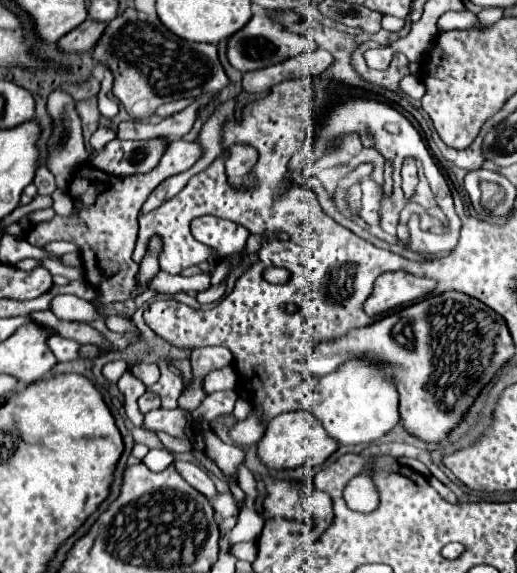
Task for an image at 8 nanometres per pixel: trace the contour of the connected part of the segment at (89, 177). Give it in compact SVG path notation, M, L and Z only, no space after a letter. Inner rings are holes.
M175 140L171 142L171 148L167 148L167 152L163 154L159 168L151 174L117 178L117 176L103 174L91 166L81 166L81 170L69 184L69 194L73 200L81 200L83 208L75 210L73 216L69 218L55 216L51 222L35 226L33 230L27 232L27 242L33 246L45 246L53 240L67 240L67 242L81 246L85 278L97 288L99 302L121 302L121 300L139 296L143 292L143 288L139 286L139 278L137 278L139 264L135 263L131 256L138 237L137 218L139 218L141 207L149 194L165 178L189 170L201 158L201 154L203 154L203 148L197 142ZM95 266L105 274L105 280L97 282Z

